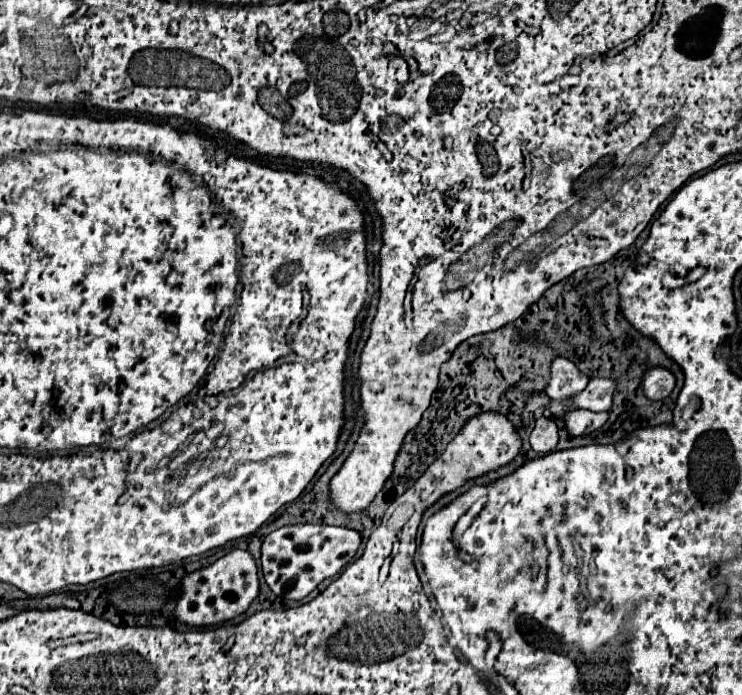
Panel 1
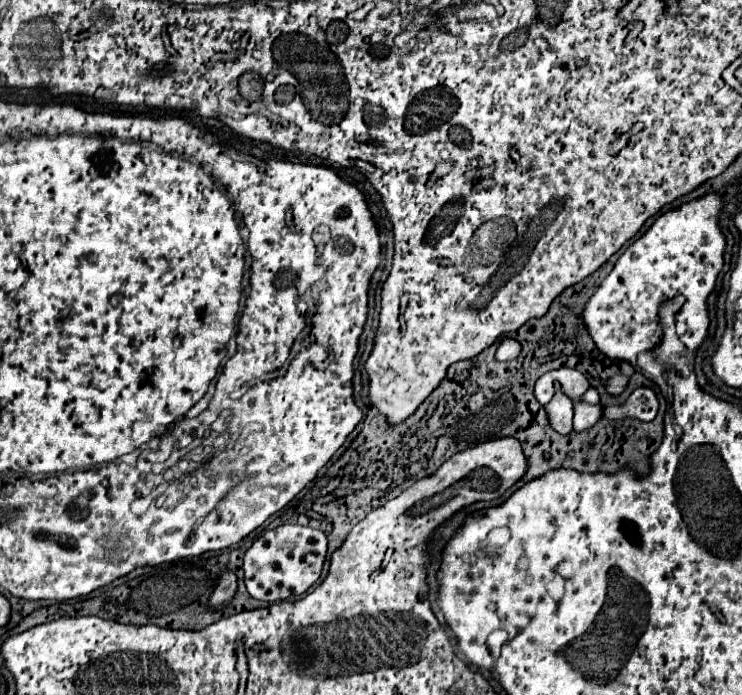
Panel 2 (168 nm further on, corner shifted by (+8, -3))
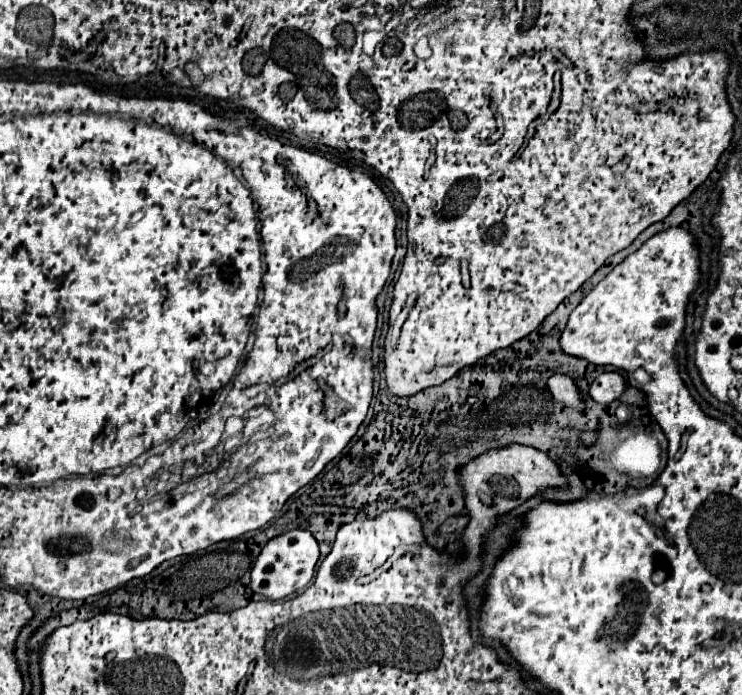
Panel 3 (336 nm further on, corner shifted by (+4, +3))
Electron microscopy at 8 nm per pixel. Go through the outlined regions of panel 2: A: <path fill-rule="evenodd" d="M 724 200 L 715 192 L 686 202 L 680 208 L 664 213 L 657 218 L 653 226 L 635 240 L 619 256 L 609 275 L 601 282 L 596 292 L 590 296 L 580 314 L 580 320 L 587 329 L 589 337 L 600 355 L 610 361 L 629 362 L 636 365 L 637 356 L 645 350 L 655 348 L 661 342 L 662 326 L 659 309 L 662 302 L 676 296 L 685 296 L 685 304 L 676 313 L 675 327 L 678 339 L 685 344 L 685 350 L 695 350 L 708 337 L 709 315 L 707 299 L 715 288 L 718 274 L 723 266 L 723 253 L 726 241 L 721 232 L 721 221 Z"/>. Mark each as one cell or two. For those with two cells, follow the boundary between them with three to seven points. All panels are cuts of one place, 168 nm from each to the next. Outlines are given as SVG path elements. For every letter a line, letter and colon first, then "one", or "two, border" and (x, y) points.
A: one

